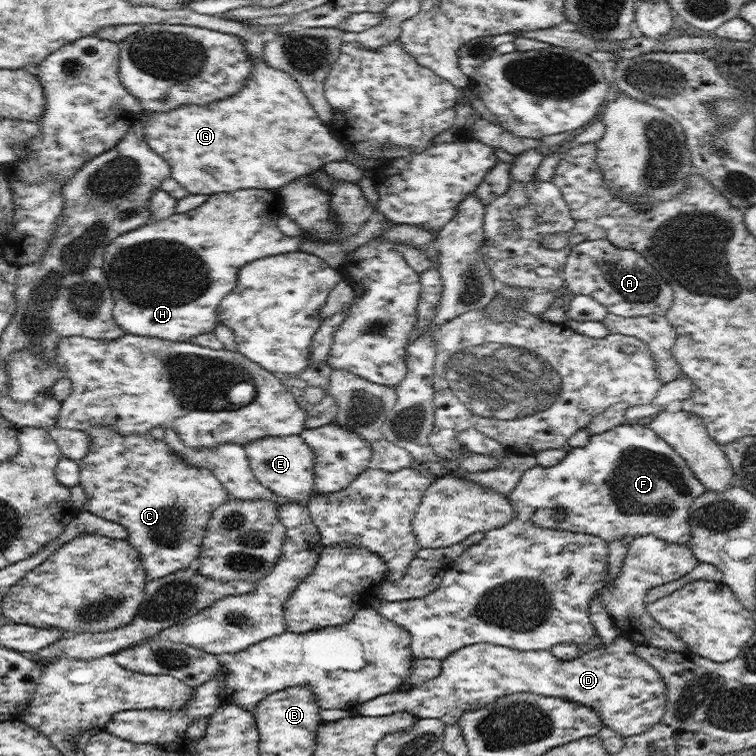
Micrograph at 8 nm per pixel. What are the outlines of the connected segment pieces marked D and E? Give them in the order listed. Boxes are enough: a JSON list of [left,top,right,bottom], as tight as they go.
[[354,634,667,738],[243,435,317,506]]

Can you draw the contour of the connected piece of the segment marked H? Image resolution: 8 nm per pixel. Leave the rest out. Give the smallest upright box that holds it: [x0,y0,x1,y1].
[103,188,305,344]

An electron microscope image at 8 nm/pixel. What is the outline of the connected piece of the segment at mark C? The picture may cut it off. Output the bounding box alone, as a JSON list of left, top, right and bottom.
[78,425,231,582]

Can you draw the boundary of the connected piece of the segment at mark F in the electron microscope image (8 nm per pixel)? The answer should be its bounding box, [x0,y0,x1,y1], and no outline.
[508,424,707,544]

